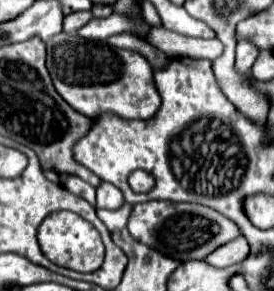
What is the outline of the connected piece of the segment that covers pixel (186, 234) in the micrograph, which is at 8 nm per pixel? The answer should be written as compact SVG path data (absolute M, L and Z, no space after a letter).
M147 201L133 205L127 229L135 241L177 261L205 259L217 247L241 235L237 225L215 209L195 203L171 203L171 201Z

